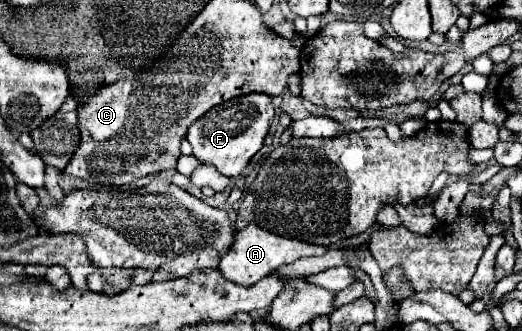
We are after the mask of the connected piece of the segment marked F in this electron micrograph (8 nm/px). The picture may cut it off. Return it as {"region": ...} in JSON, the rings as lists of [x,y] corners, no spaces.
{"region":[[[246,94],[238,100],[228,100],[226,104],[214,106],[206,116],[198,118],[188,130],[188,142],[192,144],[192,154],[200,162],[214,164],[224,176],[238,176],[248,166],[250,158],[262,148],[264,136],[268,134],[270,122],[274,118],[272,98],[266,94]]]}

